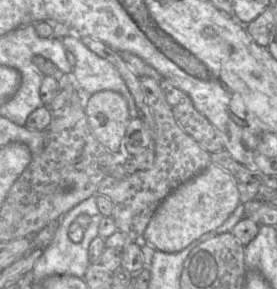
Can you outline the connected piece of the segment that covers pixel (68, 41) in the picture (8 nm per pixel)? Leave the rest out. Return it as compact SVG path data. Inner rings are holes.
M76 34L64 36L62 43L76 59L71 75L84 96L103 90L118 92L127 100L131 118L138 118L134 99L112 63L87 48Z

